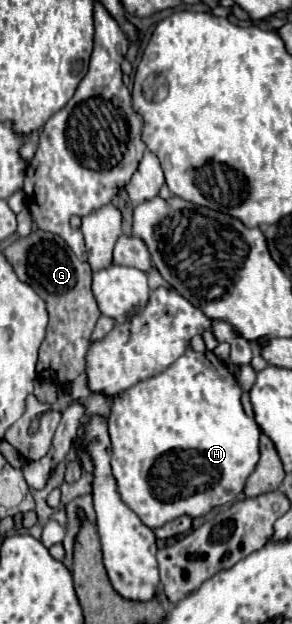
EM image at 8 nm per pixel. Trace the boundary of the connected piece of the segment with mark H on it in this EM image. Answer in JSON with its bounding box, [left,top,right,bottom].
[110,348,260,528]

